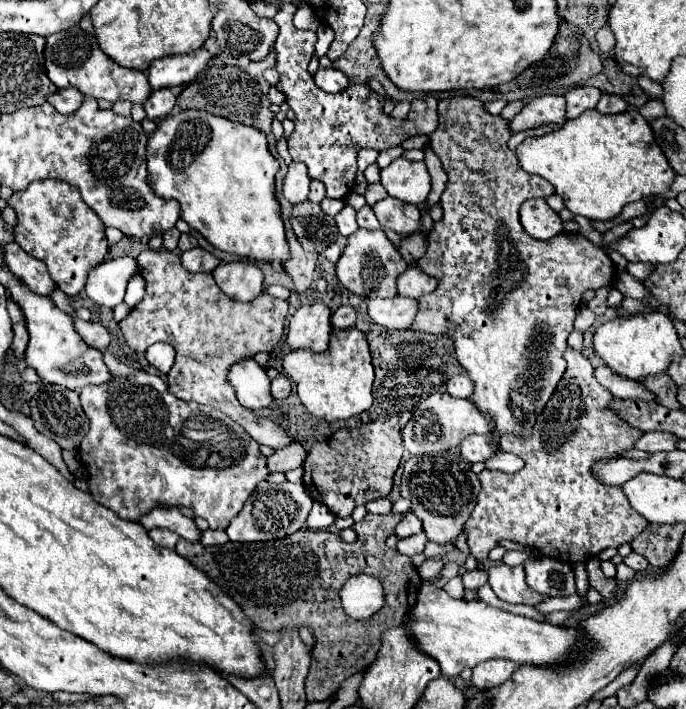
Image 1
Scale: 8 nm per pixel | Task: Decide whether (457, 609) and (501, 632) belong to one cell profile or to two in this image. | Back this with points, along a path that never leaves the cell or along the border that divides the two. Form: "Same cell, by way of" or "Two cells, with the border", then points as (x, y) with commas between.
Same cell, by way of (480, 620)

